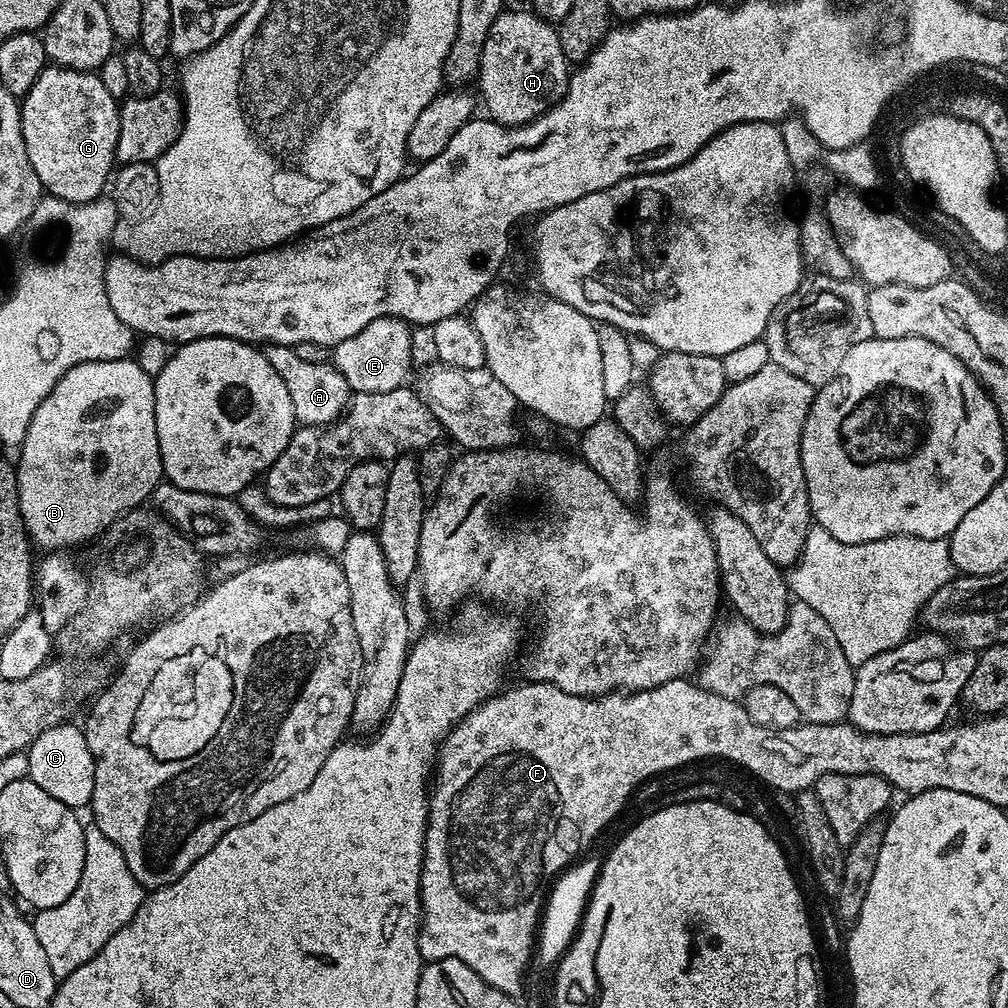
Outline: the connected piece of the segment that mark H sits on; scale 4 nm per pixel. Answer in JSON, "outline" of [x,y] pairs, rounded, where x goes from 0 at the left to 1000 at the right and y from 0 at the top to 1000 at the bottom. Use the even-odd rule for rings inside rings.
{"outline":[[[501,10],[496,13],[496,16],[494,18],[490,18],[490,26],[486,26],[486,34],[482,38],[482,46],[478,46],[478,54],[476,55],[476,70],[474,72],[474,80],[476,79],[476,91],[474,90],[475,98],[478,100],[480,98],[480,103],[482,106],[484,106],[483,114],[487,116],[487,118],[492,119],[495,121],[495,123],[502,123],[505,125],[511,125],[513,123],[524,123],[526,122],[529,117],[537,115],[539,111],[544,110],[545,107],[548,106],[549,103],[555,103],[558,96],[560,96],[560,91],[563,87],[563,77],[565,74],[565,62],[563,58],[560,56],[560,51],[558,50],[558,42],[556,41],[556,34],[555,31],[545,21],[539,20],[537,16],[532,15],[531,11],[523,10],[524,12],[507,12],[507,10]]]}

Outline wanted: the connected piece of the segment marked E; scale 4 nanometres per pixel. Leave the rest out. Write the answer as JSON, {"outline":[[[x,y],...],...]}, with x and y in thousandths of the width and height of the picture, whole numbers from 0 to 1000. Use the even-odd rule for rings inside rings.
{"outline":[[[380,313],[363,327],[355,327],[351,335],[343,335],[343,339],[334,341],[328,350],[328,360],[343,375],[350,390],[366,389],[367,391],[383,391],[392,385],[402,384],[405,368],[411,362],[407,355],[407,335],[409,325],[405,318],[396,317],[394,313]]]}

